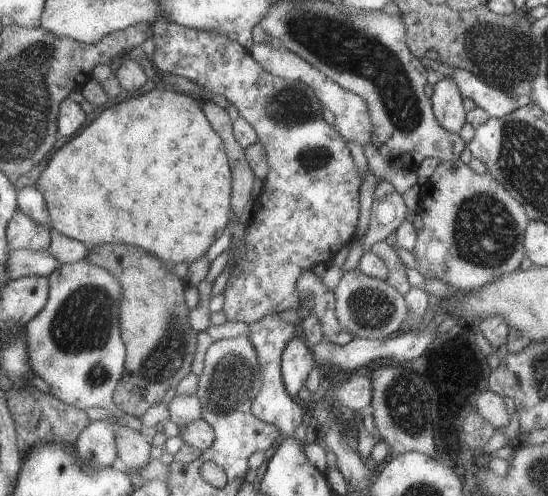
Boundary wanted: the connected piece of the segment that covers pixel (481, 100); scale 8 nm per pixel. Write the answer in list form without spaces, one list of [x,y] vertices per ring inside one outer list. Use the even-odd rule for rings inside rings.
[[[454,69],[452,75],[442,77],[451,78],[459,87],[461,96],[473,100],[476,106],[485,110],[491,118],[503,118],[523,106],[524,100],[522,98],[513,98],[507,92],[503,92],[495,86],[489,86],[487,82],[483,82],[481,78],[477,78],[468,70]]]

